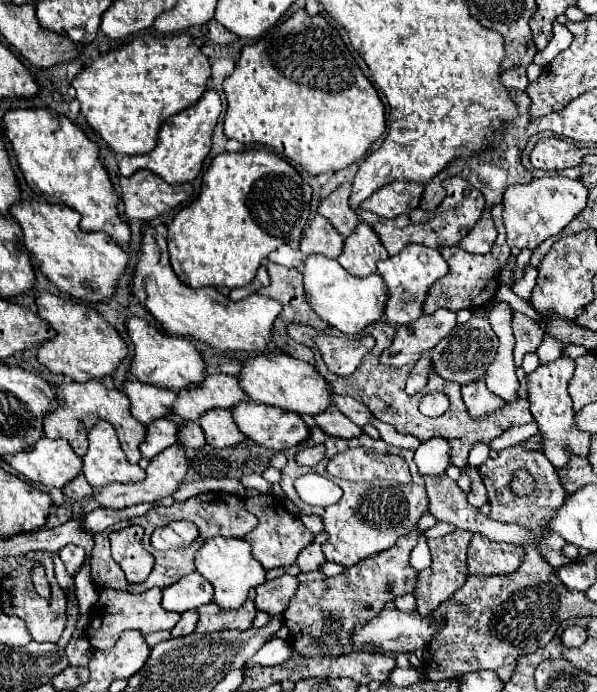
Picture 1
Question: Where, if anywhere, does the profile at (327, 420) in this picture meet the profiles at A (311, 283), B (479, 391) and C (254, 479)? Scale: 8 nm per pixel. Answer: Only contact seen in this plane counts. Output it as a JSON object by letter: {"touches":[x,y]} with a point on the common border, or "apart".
{"A":"apart","B":"apart","C":"apart"}

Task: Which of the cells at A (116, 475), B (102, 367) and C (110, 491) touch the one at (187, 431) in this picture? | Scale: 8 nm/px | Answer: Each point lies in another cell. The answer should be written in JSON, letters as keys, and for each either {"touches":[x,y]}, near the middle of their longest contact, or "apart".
{"A":"apart","B":"apart","C":{"touches":[181,444]}}

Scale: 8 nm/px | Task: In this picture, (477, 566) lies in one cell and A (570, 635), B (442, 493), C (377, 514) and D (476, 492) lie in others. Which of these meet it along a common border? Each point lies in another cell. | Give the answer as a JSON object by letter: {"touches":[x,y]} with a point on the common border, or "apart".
{"A":"apart","B":{"touches":[497,540]},"C":"apart","D":"apart"}

